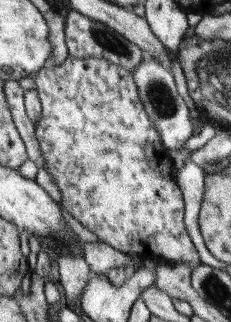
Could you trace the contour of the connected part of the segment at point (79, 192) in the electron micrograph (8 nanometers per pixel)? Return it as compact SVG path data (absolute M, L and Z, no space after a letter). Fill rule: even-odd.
M68 56L60 66L54 64L54 58L48 58L44 62L44 68L36 72L34 90L36 90L38 102L40 102L40 118L34 126L34 132L36 132L38 144L40 144L40 154L44 156L44 170L48 174L52 174L52 182L60 192L62 210L66 210L74 220L78 220L88 232L92 232L102 244L110 246L112 250L132 252L136 256L142 256L146 260L156 260L156 262L158 260L168 260L168 262L174 262L174 264L186 264L192 272L196 272L196 268L200 266L200 260L198 260L196 248L192 246L190 236L188 236L188 232L184 228L184 222L182 222L182 218L184 218L182 190L178 186L178 180L174 178L174 170L172 170L172 164L170 164L170 158L168 158L168 148L162 144L154 122L148 118L148 114L144 110L144 104L140 102L138 88L134 84L132 72L126 70L126 68L120 68L118 64L112 64L110 60L104 60L104 58L70 58Z

